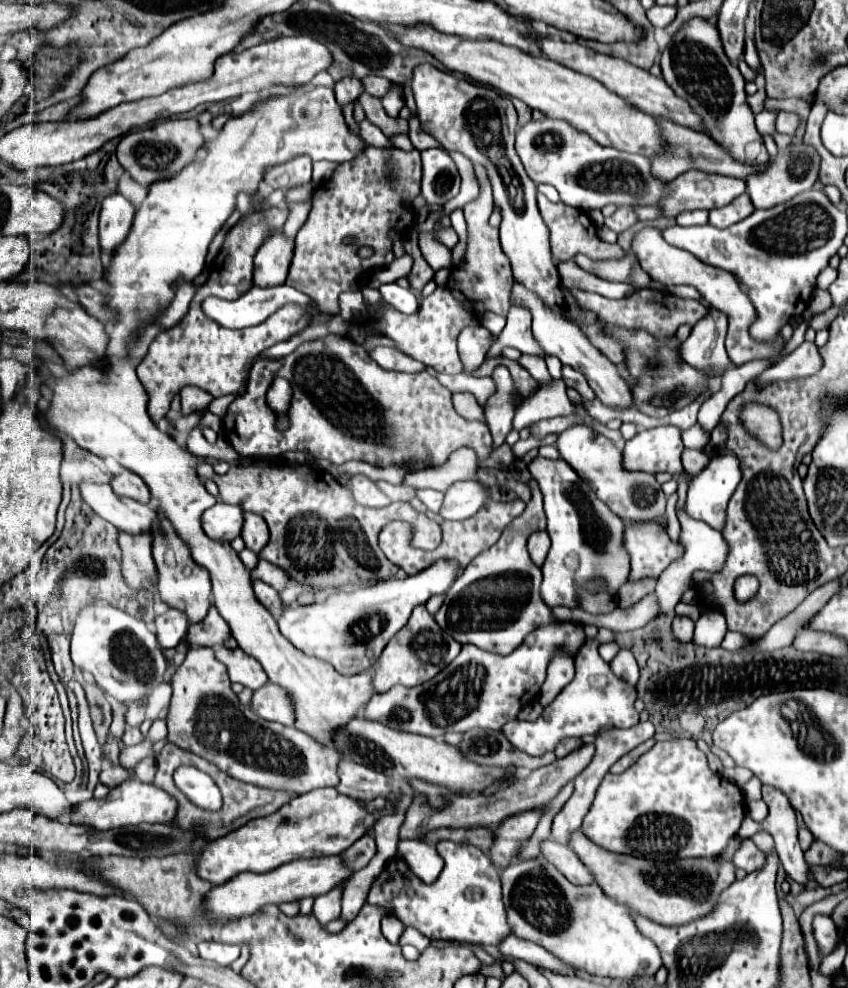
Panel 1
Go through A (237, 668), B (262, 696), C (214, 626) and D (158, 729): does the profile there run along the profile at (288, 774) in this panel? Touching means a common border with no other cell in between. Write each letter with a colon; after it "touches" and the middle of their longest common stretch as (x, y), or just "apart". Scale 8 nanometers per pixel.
A: touches (223, 663)
B: touches (268, 719)
C: touches (199, 646)
D: touches (166, 727)

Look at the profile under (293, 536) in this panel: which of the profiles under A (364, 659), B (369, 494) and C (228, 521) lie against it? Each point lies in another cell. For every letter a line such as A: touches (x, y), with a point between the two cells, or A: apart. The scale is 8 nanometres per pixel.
A: touches (362, 584)
B: touches (364, 505)
C: touches (232, 504)

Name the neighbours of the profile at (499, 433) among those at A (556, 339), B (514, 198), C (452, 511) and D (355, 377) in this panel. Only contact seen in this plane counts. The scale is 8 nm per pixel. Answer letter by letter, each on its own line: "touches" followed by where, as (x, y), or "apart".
A: apart
B: apart
C: apart
D: touches (490, 434)

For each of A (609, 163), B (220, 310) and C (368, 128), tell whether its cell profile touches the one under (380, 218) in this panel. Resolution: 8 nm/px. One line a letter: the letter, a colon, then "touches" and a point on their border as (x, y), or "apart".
A: apart
B: touches (302, 292)
C: touches (380, 147)

